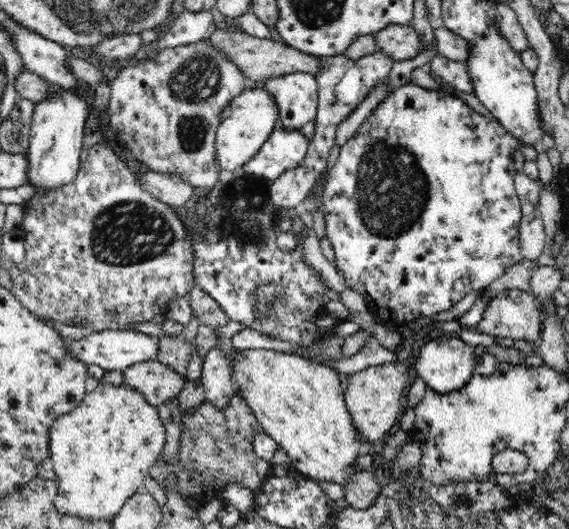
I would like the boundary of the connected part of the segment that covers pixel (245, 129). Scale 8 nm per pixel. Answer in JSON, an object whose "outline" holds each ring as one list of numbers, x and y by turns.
{"outline":[[248,86,237,95,220,114,220,125,216,131,216,159,221,169,240,172,244,163,252,159,266,139,278,127,276,102,268,91]]}

